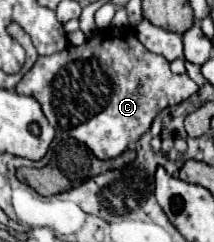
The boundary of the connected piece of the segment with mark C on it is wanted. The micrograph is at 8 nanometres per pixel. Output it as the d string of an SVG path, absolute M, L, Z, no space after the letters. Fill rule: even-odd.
M110 28L88 38L82 46L66 46L62 52L40 56L36 64L16 84L16 92L36 98L44 110L44 116L54 128L62 128L72 138L84 142L96 158L110 160L122 154L132 142L138 142L138 138L150 128L154 118L164 108L180 104L182 100L196 94L198 84L188 74L174 74L166 58L146 50L138 42L134 28ZM88 98L94 100L90 108L86 104Z

